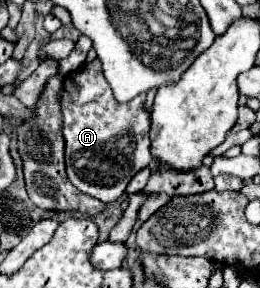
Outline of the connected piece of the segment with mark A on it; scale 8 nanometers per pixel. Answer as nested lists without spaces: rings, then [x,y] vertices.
[[[94,59],[92,63],[84,63],[74,73],[64,77],[62,93],[58,99],[62,109],[62,135],[64,135],[68,179],[78,191],[96,197],[104,203],[112,203],[120,199],[130,179],[150,163],[150,137],[148,137],[150,113],[144,107],[146,93],[140,93],[128,103],[118,103],[112,95],[110,85],[102,75],[102,65],[98,65],[98,59]]]

